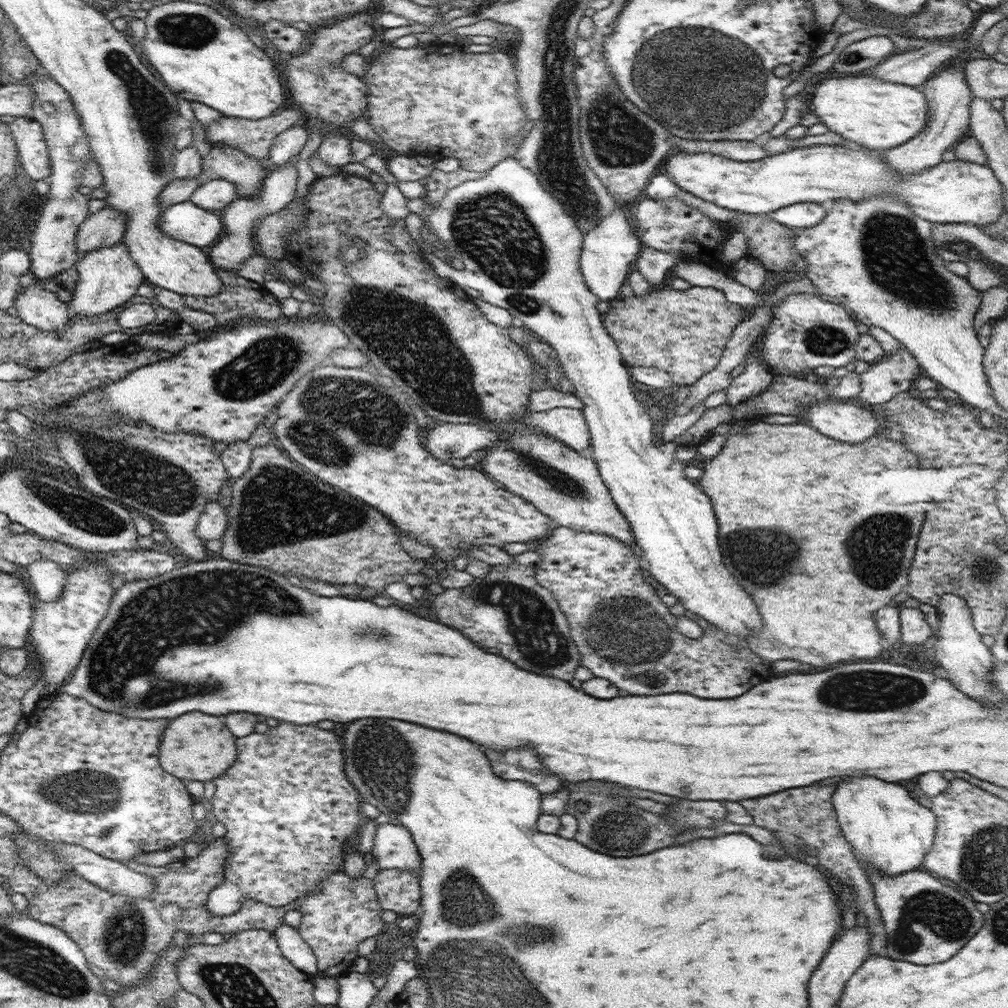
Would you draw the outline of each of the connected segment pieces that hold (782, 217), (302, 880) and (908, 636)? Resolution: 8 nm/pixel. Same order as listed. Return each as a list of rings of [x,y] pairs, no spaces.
[[[798,202],[771,212],[769,216],[770,220],[776,220],[784,226],[800,230],[822,221],[822,218],[826,216],[826,208],[822,203]]]
[[[281,720],[276,727],[270,727],[268,731],[262,734],[254,731],[248,736],[237,737],[236,746],[238,746],[236,764],[232,764],[232,768],[229,768],[222,776],[214,779],[217,787],[208,805],[214,816],[216,816],[217,822],[222,822],[226,827],[226,834],[223,838],[228,840],[226,841],[226,846],[230,848],[228,862],[224,863],[224,881],[220,881],[210,891],[208,900],[206,900],[206,908],[214,916],[228,916],[234,914],[234,912],[238,912],[240,906],[244,904],[244,900],[256,900],[273,907],[292,907],[300,896],[308,896],[310,892],[318,892],[322,880],[326,880],[334,872],[343,870],[346,842],[355,836],[364,820],[360,809],[362,796],[346,776],[342,744],[340,744],[340,740],[338,740],[338,736],[334,732],[318,728],[316,724],[299,725]]]
[[[900,606],[899,616],[902,626],[902,642],[899,644],[910,646],[910,652],[915,652],[911,649],[914,648],[914,646],[924,644],[932,635],[932,629],[926,622],[927,617],[920,608],[904,606]]]

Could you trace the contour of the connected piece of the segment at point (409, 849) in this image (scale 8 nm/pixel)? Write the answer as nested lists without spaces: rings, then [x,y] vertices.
[[[378,825],[372,853],[374,864],[380,869],[414,871],[422,866],[422,857],[410,831],[404,825]]]

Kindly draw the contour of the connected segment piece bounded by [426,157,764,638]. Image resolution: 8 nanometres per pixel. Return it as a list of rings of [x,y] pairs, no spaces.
[[[508,157],[498,162],[496,166],[493,166],[487,172],[486,177],[480,180],[468,180],[468,182],[464,182],[462,185],[457,185],[456,188],[449,189],[444,198],[440,200],[438,206],[432,208],[432,214],[430,214],[426,222],[430,224],[431,228],[436,230],[437,236],[443,242],[446,241],[448,243],[449,252],[456,254],[462,260],[464,268],[460,270],[460,274],[462,274],[462,282],[460,284],[466,284],[467,287],[478,290],[479,296],[484,301],[494,304],[494,306],[500,306],[500,308],[506,308],[517,324],[527,328],[534,335],[542,338],[542,340],[548,341],[554,347],[554,350],[556,350],[556,356],[562,366],[562,370],[574,387],[574,395],[582,401],[582,412],[588,425],[588,430],[590,431],[590,444],[592,446],[592,454],[594,454],[593,459],[596,461],[600,476],[604,484],[608,487],[610,496],[612,496],[620,512],[628,520],[635,544],[642,548],[643,557],[650,565],[648,566],[649,573],[654,576],[654,580],[657,580],[660,585],[664,585],[666,591],[673,597],[676,597],[687,610],[694,612],[696,615],[700,615],[709,623],[716,625],[716,627],[720,627],[724,633],[734,633],[744,638],[754,636],[754,633],[758,633],[764,624],[762,624],[762,616],[758,612],[756,603],[744,591],[744,588],[740,587],[738,580],[732,578],[732,574],[722,564],[722,552],[720,552],[720,544],[718,544],[718,522],[716,522],[716,514],[714,514],[712,502],[708,500],[708,496],[704,494],[704,490],[696,482],[692,484],[692,480],[686,477],[684,473],[686,464],[680,461],[676,457],[676,453],[674,453],[676,452],[676,446],[666,445],[658,447],[658,444],[654,442],[654,428],[652,427],[654,426],[654,420],[649,415],[648,409],[642,402],[636,399],[634,392],[632,392],[630,369],[622,360],[616,341],[603,326],[603,314],[600,313],[596,306],[596,303],[599,301],[598,296],[584,282],[584,276],[582,276],[580,270],[580,255],[582,245],[584,245],[584,232],[578,228],[576,220],[566,212],[563,204],[560,204],[560,200],[556,200],[556,197],[542,188],[537,176],[532,174],[532,170],[528,170],[528,168],[520,164],[515,157]]]

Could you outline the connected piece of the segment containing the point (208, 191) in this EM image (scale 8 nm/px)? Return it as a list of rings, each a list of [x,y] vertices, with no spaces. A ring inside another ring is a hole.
[[[218,178],[207,180],[192,194],[190,201],[212,213],[219,213],[234,199],[238,199],[236,188],[228,180]]]

